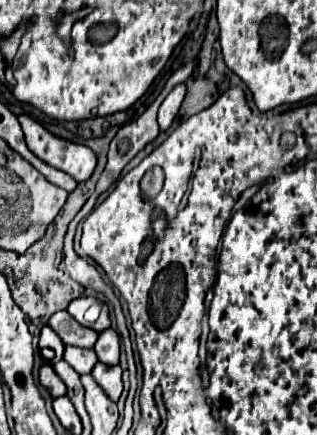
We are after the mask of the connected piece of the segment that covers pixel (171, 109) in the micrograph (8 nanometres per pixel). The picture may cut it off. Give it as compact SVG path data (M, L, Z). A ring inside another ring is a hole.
M178 84L178 86L166 96L166 100L162 102L162 106L160 106L160 110L158 110L158 124L160 124L160 130L162 130L162 132L166 132L166 130L170 128L170 124L172 124L172 120L176 118L178 108L180 108L180 104L182 104L182 100L184 100L184 94L186 94L186 86L184 86L184 84Z

